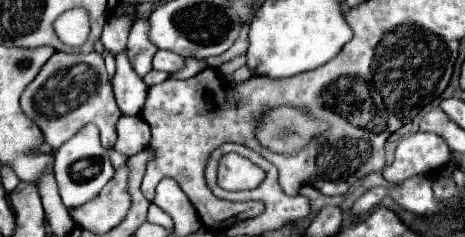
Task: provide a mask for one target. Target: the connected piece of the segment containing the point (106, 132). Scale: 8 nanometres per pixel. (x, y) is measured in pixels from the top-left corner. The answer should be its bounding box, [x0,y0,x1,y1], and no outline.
[20,52,120,156]

